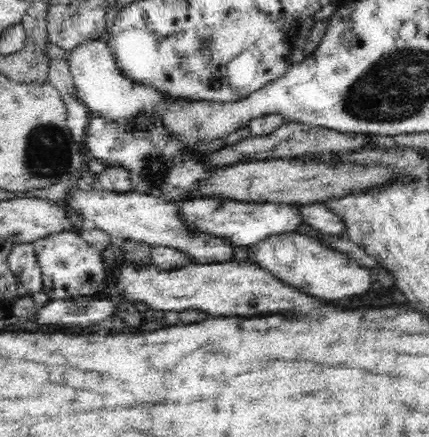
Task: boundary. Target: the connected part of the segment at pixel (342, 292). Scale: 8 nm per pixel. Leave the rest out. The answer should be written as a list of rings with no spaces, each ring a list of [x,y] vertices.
[[[296,231],[278,233],[249,245],[248,258],[250,258],[250,263],[268,270],[284,284],[294,286],[304,294],[310,294],[322,300],[358,296],[358,294],[368,292],[372,286],[377,286],[370,269],[361,267],[354,259],[336,249],[327,247],[326,244],[320,243],[313,237]]]

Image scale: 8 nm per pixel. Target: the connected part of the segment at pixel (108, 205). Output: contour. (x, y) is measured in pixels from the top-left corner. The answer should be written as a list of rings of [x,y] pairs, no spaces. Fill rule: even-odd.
[[[72,186],[72,190],[66,194],[66,206],[72,208],[78,216],[82,216],[86,222],[94,224],[94,229],[98,228],[102,232],[109,234],[115,241],[134,241],[149,244],[150,246],[165,246],[177,248],[190,256],[189,260],[196,264],[212,264],[213,262],[228,262],[233,260],[234,247],[228,243],[224,244],[224,239],[220,240],[192,240],[192,236],[184,236],[180,232],[180,215],[176,216],[176,203],[169,203],[164,199],[157,199],[155,196],[141,195],[139,192],[124,192],[118,194],[110,192],[108,189],[99,189],[88,186],[88,190],[80,190],[80,186]]]

